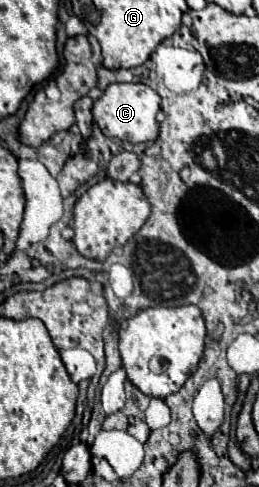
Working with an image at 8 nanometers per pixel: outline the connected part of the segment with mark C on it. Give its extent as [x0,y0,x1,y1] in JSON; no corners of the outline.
[93,83,159,143]

